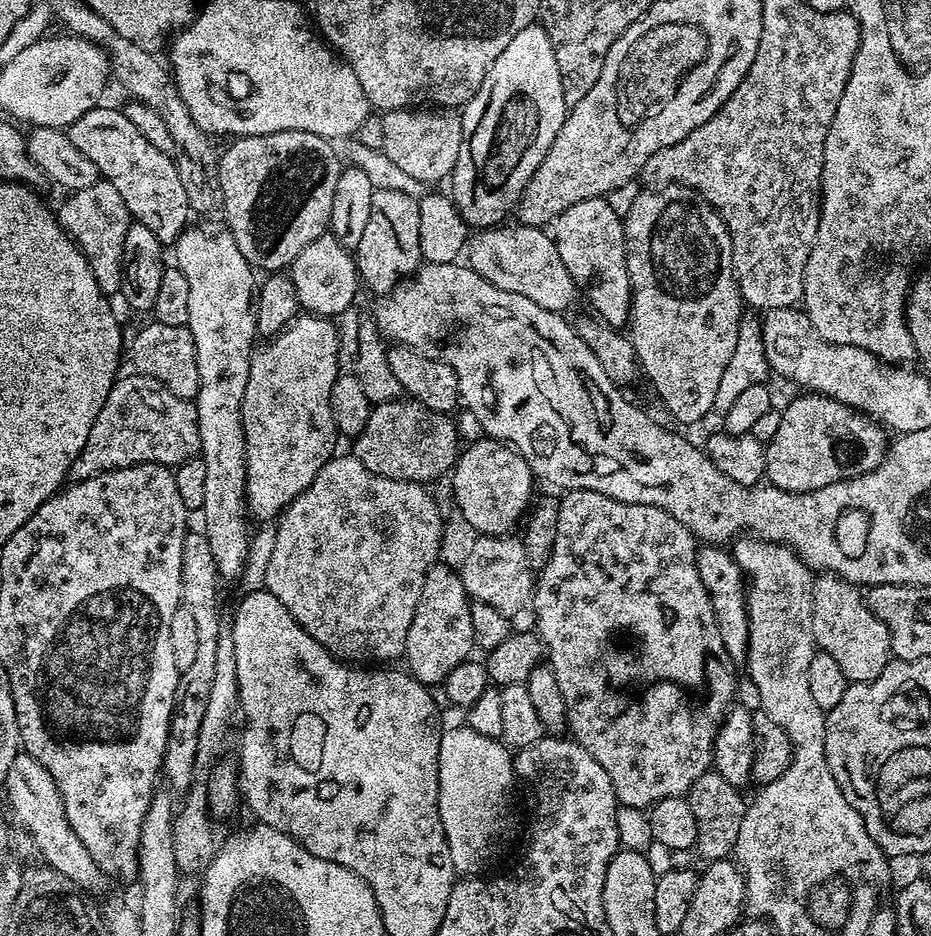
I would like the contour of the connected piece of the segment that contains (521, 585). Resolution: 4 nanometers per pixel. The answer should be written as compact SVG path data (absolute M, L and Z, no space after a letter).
M515 535L481 536L469 546L468 552L459 565L463 588L468 596L477 603L488 604L503 616L514 618L531 603L535 591L534 569L529 566L529 559L524 550L523 539Z

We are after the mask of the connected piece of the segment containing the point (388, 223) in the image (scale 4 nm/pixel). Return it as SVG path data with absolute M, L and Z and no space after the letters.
M399 190L373 191L370 198L370 218L362 233L362 242L354 249L356 271L359 279L364 280L376 291L387 294L400 283L407 280L421 267L420 239L418 238L419 199Z

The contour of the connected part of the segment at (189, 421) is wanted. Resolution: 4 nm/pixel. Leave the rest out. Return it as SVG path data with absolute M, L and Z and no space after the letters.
M121 375L117 379L102 410L98 410L98 418L94 418L94 426L90 426L90 438L86 438L86 446L82 446L78 458L72 463L70 476L73 481L135 464L175 466L199 453L195 403L170 394L170 390L154 382L154 378L131 375Z

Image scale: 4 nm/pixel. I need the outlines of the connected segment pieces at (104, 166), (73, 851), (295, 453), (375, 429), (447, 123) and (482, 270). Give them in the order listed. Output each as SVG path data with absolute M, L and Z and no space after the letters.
M91 108L78 122L69 124L66 131L70 142L98 166L101 177L109 180L122 194L122 202L130 210L135 223L146 226L165 246L175 245L176 239L189 227L188 195L182 186L177 161L171 155L152 146L119 108Z
M20 750L10 766L8 777L2 783L8 788L8 804L16 815L16 820L28 831L37 850L47 867L61 872L74 886L78 886L82 892L88 893L93 898L101 898L108 892L109 877L90 858L90 850L82 846L82 838L74 834L74 826L66 818L66 810L62 802L62 794L46 766L38 762L27 752Z
M300 314L288 327L265 340L268 341L252 353L250 378L242 398L242 426L248 443L248 511L260 522L272 522L298 494L308 489L310 482L318 478L318 470L322 470L337 451L338 433L330 410L330 390L341 375L336 357L340 336L329 317Z
M411 398L391 400L385 404L375 405L366 422L366 426L351 441L351 455L358 457L362 466L382 478L394 478L395 480L409 480L415 484L431 485L431 480L440 480L449 475L456 466L456 457L462 451L460 436L456 433L456 424L453 417L447 412L435 412L419 404Z
M413 106L383 113L382 150L393 162L398 162L400 169L406 170L410 178L433 182L452 175L458 162L458 150L462 150L462 122L452 110L424 110L423 107Z
M510 225L475 231L465 245L467 265L499 289L522 294L543 309L563 313L573 304L576 294L578 298L578 285L562 262L555 239L545 229Z

